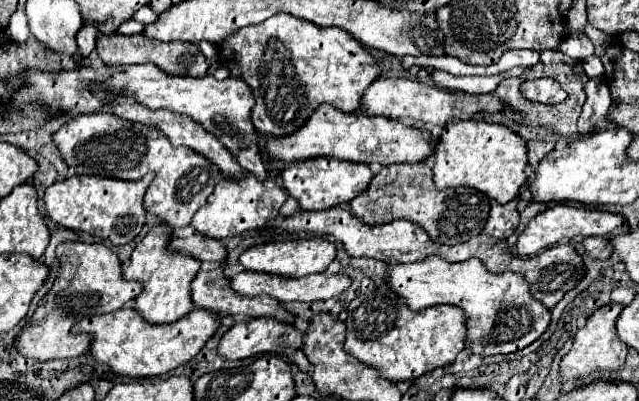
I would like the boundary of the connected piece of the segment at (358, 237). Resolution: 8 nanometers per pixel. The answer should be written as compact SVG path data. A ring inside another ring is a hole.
M333 206L329 210L321 210L321 212L293 212L291 216L283 218L273 230L271 234L277 232L313 232L317 236L331 236L337 242L341 242L345 246L345 250L355 256L355 258L375 258L375 260L383 260L383 262L415 262L415 232L417 232L417 224L409 222L409 220L393 220L381 226L365 226L363 222L359 222L357 218L353 218L345 208L341 206Z

